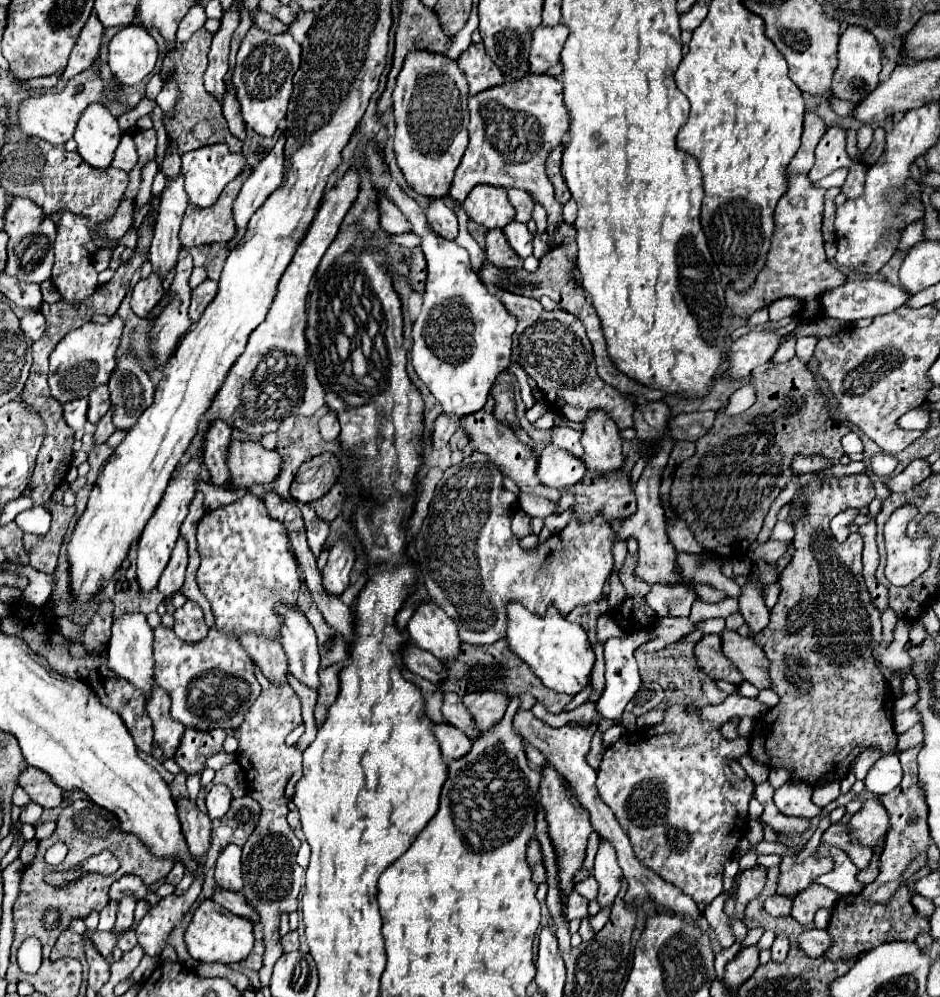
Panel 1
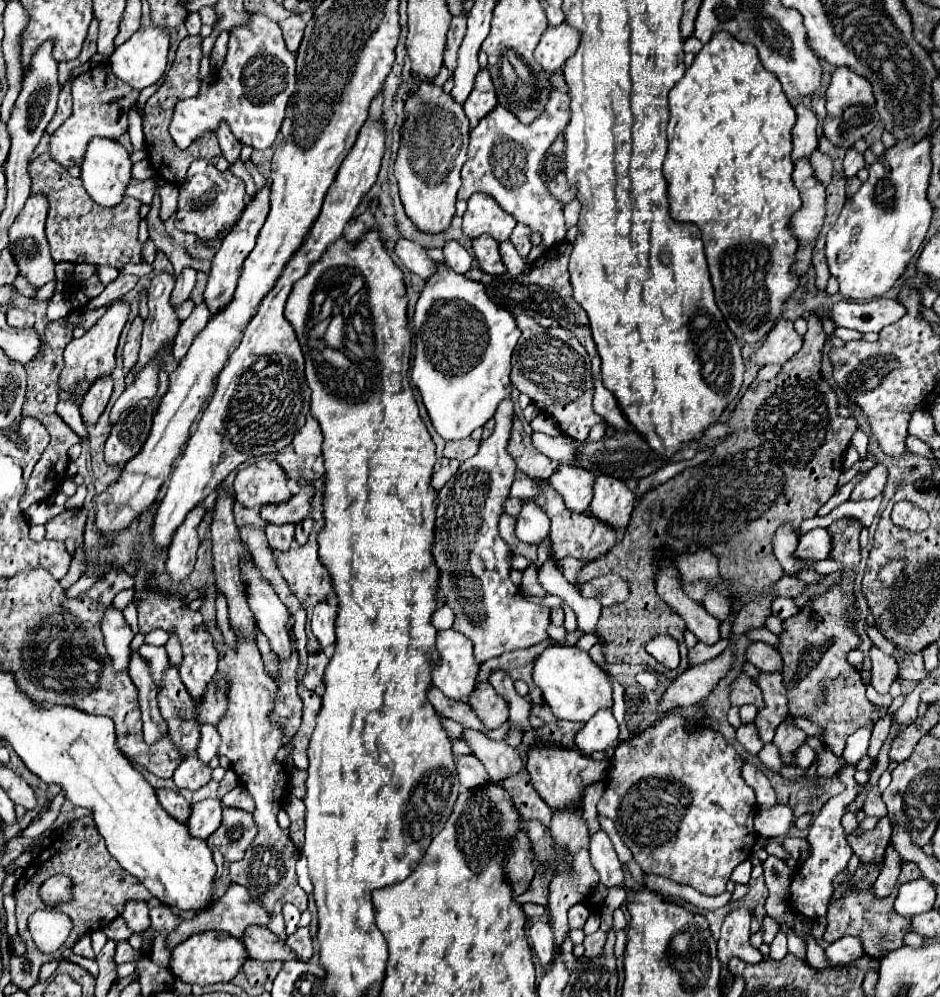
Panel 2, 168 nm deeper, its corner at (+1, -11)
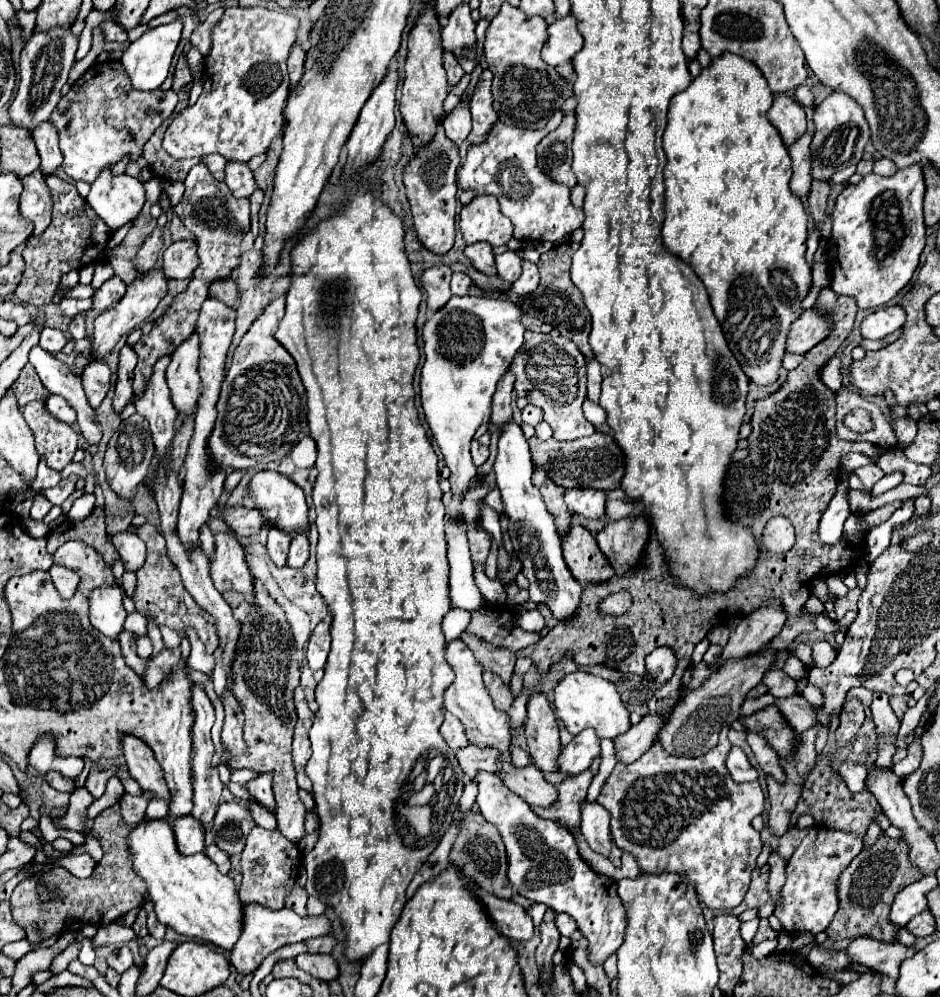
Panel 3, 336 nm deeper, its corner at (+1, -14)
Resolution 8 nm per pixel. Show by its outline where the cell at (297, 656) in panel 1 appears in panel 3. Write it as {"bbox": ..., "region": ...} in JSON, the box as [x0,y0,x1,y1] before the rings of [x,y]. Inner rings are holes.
{"bbox":[210,534,254,602],"region":[[[216,534],[214,554],[210,558],[210,574],[220,592],[238,590],[244,594],[246,602],[250,602],[254,578],[246,564],[244,548],[232,534]]]}

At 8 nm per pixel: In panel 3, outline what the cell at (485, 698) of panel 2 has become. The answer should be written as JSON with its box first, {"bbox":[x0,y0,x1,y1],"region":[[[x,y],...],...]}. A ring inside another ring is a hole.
{"bbox":[484,670,514,712],"region":[[[490,670],[484,672],[484,684],[486,684],[486,688],[488,688],[488,692],[490,692],[492,700],[494,700],[494,706],[498,710],[506,712],[512,706],[512,700],[514,700],[514,696],[510,692],[510,686],[504,680],[500,680],[498,674],[494,674]]]}

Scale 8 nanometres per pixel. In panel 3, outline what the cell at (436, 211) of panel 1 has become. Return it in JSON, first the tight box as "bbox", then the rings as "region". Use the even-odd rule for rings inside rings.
{"bbox":[452,272,472,296],"region":[[[454,272],[452,274],[452,294],[454,296],[468,296],[470,284],[472,284],[472,280],[464,272]]]}

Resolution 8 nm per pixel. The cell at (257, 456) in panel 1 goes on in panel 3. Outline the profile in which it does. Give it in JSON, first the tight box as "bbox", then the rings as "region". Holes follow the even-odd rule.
{"bbox":[250,470,310,538],"region":[[[270,470],[256,472],[250,482],[250,494],[254,496],[256,504],[260,506],[260,512],[264,516],[266,524],[270,524],[272,528],[290,532],[292,538],[296,534],[308,534],[310,524],[308,524],[308,506],[304,500],[304,492],[292,480],[288,480],[286,476],[282,476],[278,472],[270,472]]]}

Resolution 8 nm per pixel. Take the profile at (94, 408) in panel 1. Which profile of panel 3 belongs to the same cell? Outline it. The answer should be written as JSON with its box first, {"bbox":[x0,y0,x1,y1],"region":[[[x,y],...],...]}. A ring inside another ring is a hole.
{"bbox":[82,360,110,408],"region":[[[94,360],[86,366],[82,372],[82,384],[84,392],[88,396],[88,402],[92,408],[98,408],[104,400],[108,388],[110,388],[110,368],[104,360]]]}

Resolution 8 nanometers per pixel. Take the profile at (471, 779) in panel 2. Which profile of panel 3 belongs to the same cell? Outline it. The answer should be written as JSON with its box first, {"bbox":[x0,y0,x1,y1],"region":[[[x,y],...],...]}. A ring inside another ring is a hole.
{"bbox":[476,772,626,964],"region":[[[480,772],[476,776],[476,784],[478,784],[478,806],[480,806],[480,814],[484,816],[486,822],[494,824],[504,840],[506,846],[506,856],[508,856],[508,880],[514,886],[514,890],[518,890],[518,894],[522,894],[524,898],[532,900],[532,902],[542,902],[548,908],[552,908],[554,912],[566,912],[570,914],[576,924],[578,930],[582,932],[582,936],[588,940],[588,958],[592,964],[604,964],[624,942],[624,930],[626,930],[626,908],[620,900],[620,896],[616,894],[616,880],[596,874],[578,854],[576,842],[572,838],[572,834],[566,828],[560,828],[556,822],[552,820],[542,820],[538,818],[530,806],[518,796],[514,794],[510,788],[506,788],[506,784],[490,772]]]}

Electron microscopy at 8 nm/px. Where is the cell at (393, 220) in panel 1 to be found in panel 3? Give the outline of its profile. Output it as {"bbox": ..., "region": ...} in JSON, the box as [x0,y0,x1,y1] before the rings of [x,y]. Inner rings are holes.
{"bbox":[422,264,452,312],"region":[[[444,264],[424,270],[422,286],[426,290],[428,308],[432,312],[438,312],[450,300],[450,296],[452,296],[450,294],[450,276],[452,276],[452,270]]]}

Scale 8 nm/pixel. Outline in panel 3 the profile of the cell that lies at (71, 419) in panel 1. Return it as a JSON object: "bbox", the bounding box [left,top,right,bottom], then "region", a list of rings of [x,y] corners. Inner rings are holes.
{"bbox":[46,394,76,424],"region":[[[50,394],[48,400],[46,400],[46,406],[48,406],[48,410],[50,410],[58,420],[62,420],[62,422],[66,422],[66,424],[74,424],[74,422],[76,422],[76,410],[74,410],[62,396]]]}

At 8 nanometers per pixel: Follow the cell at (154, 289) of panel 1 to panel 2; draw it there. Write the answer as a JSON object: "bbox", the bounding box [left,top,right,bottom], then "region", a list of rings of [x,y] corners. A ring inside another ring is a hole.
{"bbox":[124,315,142,373],"region":[[[138,315],[134,321],[132,321],[132,327],[128,331],[128,339],[126,339],[126,345],[124,345],[124,373],[128,373],[134,363],[138,361],[138,349],[140,349],[140,335],[142,335],[142,317]]]}

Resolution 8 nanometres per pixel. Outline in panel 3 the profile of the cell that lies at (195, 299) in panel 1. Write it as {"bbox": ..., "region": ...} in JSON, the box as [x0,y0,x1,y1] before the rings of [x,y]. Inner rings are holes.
{"bbox":[166,336,200,420],"region":[[[190,336],[176,352],[166,370],[166,382],[172,394],[172,404],[186,420],[196,410],[196,400],[200,394],[200,376],[198,376],[198,336]]]}

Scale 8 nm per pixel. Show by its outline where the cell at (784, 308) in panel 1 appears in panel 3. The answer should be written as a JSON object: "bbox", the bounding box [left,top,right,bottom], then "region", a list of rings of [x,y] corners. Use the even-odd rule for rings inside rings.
{"bbox":[862,306,906,340],"region":[[[900,306],[878,308],[862,322],[862,336],[868,340],[882,340],[888,334],[900,330],[906,322],[906,312]]]}

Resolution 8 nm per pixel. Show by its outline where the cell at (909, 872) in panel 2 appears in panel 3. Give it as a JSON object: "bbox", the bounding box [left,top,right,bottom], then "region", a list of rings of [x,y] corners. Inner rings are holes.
{"bbox":[826,832,924,942],"region":[[[882,832],[870,848],[864,848],[850,862],[850,866],[842,872],[842,876],[838,880],[840,908],[838,908],[832,924],[826,930],[830,940],[856,938],[856,936],[870,936],[870,938],[876,938],[882,942],[896,940],[898,926],[888,922],[888,912],[890,912],[892,900],[902,888],[906,888],[908,884],[912,884],[924,876],[922,870],[916,868],[908,860],[908,852],[910,852],[908,842],[892,840]]]}

